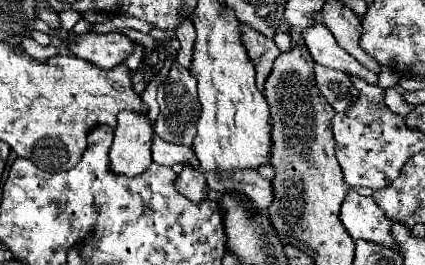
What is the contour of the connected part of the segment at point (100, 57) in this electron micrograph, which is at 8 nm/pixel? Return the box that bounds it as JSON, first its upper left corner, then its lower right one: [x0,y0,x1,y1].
[70,34,134,70]

